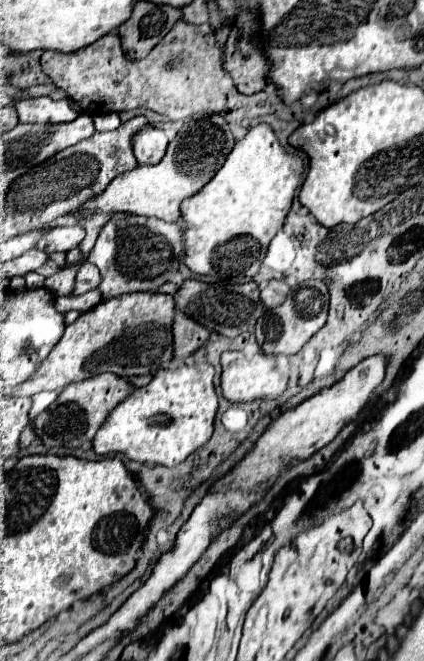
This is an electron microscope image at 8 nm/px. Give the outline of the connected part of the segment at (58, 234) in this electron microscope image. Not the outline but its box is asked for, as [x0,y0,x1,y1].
[37,225,85,253]

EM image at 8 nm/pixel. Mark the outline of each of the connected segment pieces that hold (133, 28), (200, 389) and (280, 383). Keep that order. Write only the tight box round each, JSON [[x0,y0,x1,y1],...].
[[119,1,181,59],[93,363,217,465],[221,351,287,403]]

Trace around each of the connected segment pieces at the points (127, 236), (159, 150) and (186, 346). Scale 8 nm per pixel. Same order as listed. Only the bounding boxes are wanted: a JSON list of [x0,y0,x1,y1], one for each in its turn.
[[91,213,183,299],[133,127,167,165],[173,311,211,357]]

